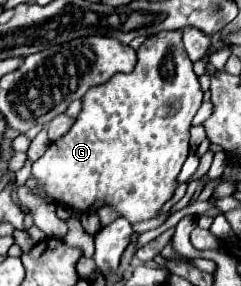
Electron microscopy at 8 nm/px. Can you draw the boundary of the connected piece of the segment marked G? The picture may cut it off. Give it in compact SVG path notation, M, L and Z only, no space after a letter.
M165 30L165 32L159 32L159 34L147 38L147 40L141 44L141 48L137 50L137 66L133 68L133 72L129 72L129 74L119 72L119 74L115 74L111 80L107 80L105 84L91 86L91 88L87 90L87 94L81 98L83 108L81 108L81 112L79 112L75 124L71 126L71 130L69 130L65 136L61 136L59 140L51 142L49 148L47 148L47 152L45 152L39 160L33 162L31 176L35 178L37 188L39 188L41 192L45 192L47 196L51 196L57 204L67 206L67 208L69 208L71 212L75 212L75 214L95 214L99 208L109 206L109 208L113 208L121 218L127 218L131 224L143 222L143 220L149 220L149 218L155 218L155 216L159 216L161 208L173 198L173 194L175 194L175 190L177 190L177 186L179 186L177 176L179 176L179 172L181 172L181 166L183 166L185 158L189 156L189 128L191 128L191 120L193 120L197 108L201 106L201 102L203 102L201 84L199 84L199 80L197 80L197 74L193 72L193 62L189 60L189 56L185 54L185 48L181 46L181 32L179 32L179 30Z

